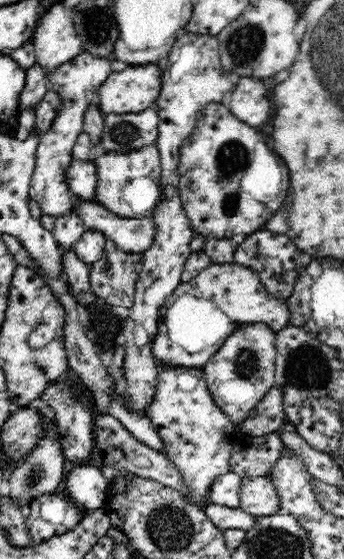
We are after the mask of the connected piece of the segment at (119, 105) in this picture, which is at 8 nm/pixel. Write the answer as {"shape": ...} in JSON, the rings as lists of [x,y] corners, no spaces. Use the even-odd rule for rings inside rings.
{"shape":[[[151,63],[115,69],[98,90],[101,112],[118,116],[149,109],[160,95],[163,72],[164,68]]]}

